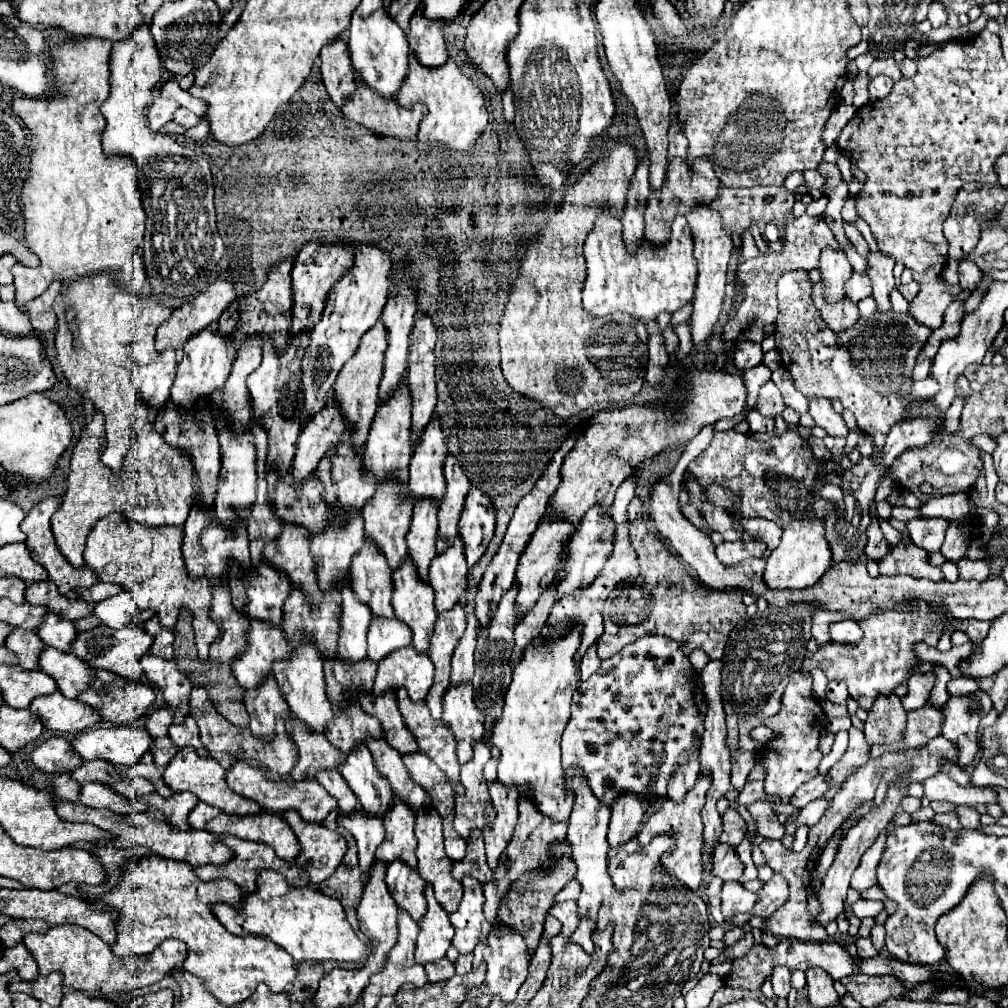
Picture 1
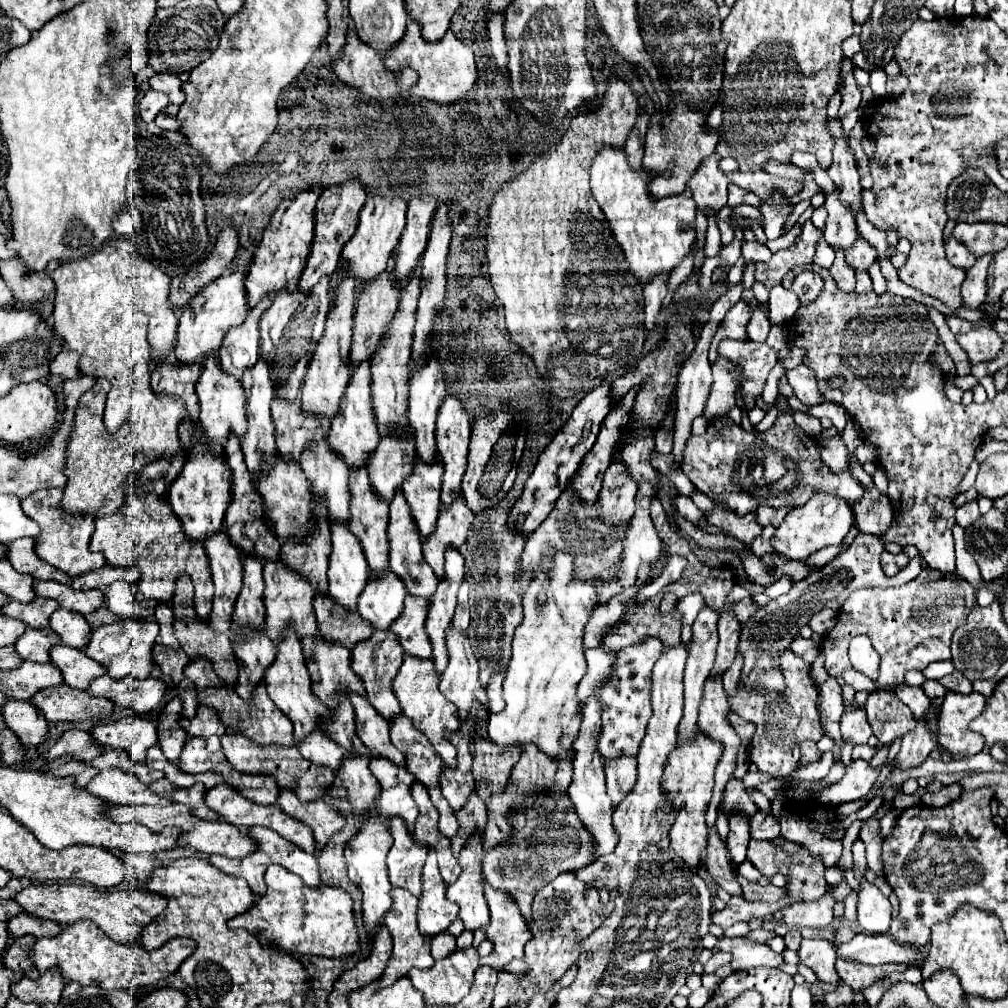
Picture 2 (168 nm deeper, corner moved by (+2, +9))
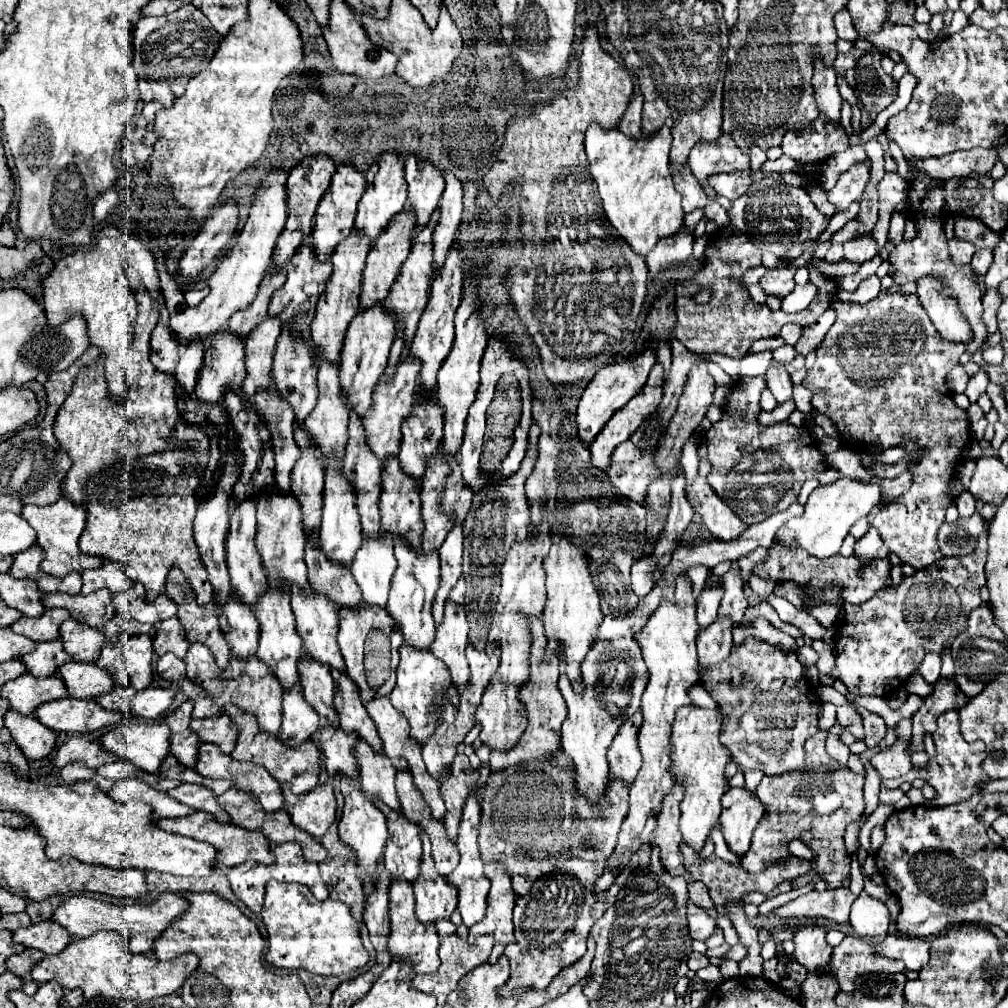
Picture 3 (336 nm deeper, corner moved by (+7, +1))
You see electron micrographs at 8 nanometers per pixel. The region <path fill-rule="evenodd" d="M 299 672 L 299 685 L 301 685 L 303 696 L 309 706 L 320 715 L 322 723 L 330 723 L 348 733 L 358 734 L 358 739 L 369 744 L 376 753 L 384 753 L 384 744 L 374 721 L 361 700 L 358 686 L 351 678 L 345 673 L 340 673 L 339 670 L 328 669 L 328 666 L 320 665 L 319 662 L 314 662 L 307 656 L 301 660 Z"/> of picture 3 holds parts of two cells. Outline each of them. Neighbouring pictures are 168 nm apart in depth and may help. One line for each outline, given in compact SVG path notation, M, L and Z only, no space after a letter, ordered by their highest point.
M305 657L299 665L302 693L309 706L320 715L322 723L339 727L339 717L334 708L335 681L328 666Z
M331 669L331 674L335 681L334 708L339 717L339 728L358 734L358 739L369 744L376 753L384 753L384 744L361 700L356 683L339 670Z

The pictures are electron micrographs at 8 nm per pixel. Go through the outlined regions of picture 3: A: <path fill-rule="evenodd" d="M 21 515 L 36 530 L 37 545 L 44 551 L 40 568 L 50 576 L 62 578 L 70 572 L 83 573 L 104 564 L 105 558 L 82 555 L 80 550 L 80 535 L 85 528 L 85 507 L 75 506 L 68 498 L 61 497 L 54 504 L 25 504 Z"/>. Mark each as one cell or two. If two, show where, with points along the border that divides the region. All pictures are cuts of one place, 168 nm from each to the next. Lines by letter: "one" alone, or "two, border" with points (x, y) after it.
A: one

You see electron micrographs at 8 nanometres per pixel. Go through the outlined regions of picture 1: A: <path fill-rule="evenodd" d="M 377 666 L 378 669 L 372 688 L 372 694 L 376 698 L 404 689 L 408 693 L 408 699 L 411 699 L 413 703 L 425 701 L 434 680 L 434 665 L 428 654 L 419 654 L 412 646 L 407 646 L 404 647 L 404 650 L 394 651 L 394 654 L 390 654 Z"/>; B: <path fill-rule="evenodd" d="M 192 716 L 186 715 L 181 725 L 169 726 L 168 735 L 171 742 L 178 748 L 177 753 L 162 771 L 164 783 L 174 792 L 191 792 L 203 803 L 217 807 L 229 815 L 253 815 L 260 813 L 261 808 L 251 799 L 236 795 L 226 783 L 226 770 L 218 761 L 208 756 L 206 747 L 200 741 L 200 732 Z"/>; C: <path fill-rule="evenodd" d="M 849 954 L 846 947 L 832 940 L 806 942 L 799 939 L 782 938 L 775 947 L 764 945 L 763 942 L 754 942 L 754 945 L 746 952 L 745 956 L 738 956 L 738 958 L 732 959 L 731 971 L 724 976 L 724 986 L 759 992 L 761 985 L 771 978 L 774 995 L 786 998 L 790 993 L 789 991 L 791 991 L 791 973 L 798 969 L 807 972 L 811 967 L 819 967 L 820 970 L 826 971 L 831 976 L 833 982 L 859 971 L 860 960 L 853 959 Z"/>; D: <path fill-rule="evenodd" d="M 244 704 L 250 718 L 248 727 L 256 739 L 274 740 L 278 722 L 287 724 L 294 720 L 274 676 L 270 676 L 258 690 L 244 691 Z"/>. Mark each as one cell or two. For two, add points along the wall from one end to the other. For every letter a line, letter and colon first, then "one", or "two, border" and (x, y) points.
A: one
B: two, border (178, 748), (190, 745), (199, 755), (207, 756)
C: two, border (791, 972), (785, 965), (778, 965), (772, 971), (771, 978)
D: one

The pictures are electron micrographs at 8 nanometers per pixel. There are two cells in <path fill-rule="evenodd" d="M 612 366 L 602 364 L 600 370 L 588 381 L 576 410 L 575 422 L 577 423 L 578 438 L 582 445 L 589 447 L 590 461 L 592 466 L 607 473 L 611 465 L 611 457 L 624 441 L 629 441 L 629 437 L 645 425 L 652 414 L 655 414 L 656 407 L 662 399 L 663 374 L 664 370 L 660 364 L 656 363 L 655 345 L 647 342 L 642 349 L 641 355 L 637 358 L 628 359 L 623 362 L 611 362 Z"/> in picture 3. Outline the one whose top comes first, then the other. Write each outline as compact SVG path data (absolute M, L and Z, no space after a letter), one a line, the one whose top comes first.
M647 342L637 358L623 362L611 362L612 366L602 364L600 370L588 381L576 410L575 422L577 423L578 438L582 445L589 447L613 414L623 408L626 403L640 392L642 386L650 375L651 368L656 363L655 345Z
M654 364L640 392L634 398L631 398L623 408L615 412L612 418L608 420L608 423L604 425L604 428L600 430L599 434L595 436L594 441L589 445L592 466L607 473L611 465L611 457L614 450L620 447L624 441L629 441L629 437L635 433L635 430L640 429L651 418L652 414L655 414L656 407L659 406L659 402L662 399L663 374L663 367L660 364Z

